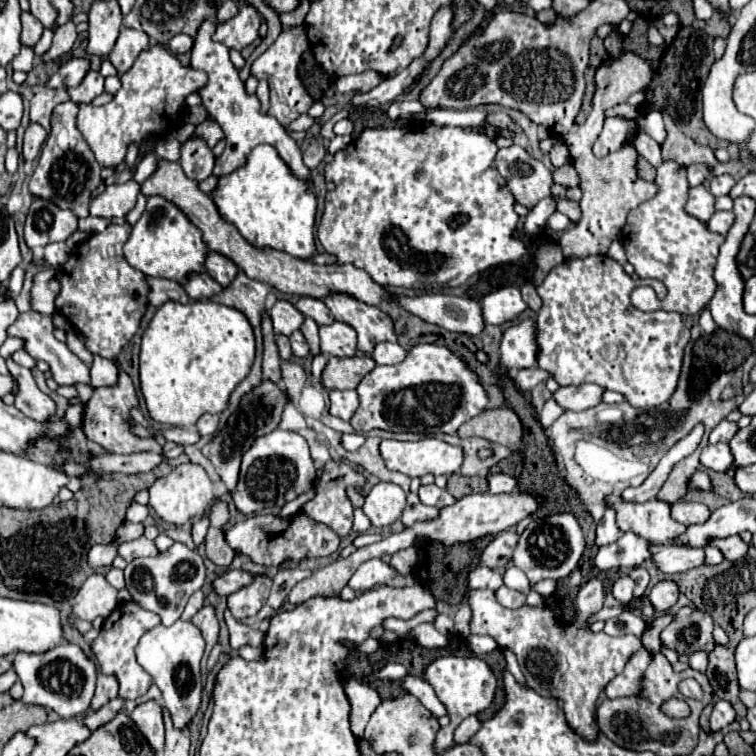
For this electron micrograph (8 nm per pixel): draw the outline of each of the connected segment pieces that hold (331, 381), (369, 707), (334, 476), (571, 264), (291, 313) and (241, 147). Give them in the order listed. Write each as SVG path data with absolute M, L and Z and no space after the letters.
M369 355L355 357L331 357L321 373L321 383L325 389L355 389L363 375L375 367L375 361Z
M353 677L345 679L343 687L345 687L345 695L347 695L349 703L351 703L349 721L351 721L353 737L361 739L363 737L363 731L365 731L365 725L367 725L371 713L381 703L381 699L379 699L379 695L377 695L377 691L373 687L363 685L363 683L359 683Z
M343 461L325 463L321 469L321 475L319 475L319 481L315 483L315 497L311 501L303 503L301 511L305 515L309 515L315 523L327 525L331 531L335 531L339 535L339 539L345 539L347 535L353 533L353 505L349 503L347 489L357 487L361 491L363 485L365 485L365 475L359 473L357 469L353 469L351 465L347 465Z
M607 255L565 259L553 267L537 287L543 299L543 307L535 319L537 365L549 371L559 385L595 383L621 393L637 409L651 409L665 403L679 381L689 329L677 313L645 313L635 309L631 305L631 291L639 285L653 287L659 299L667 295L661 281L633 281Z
M277 301L269 309L269 317L273 321L275 335L291 335L303 323L303 315L289 301Z
M205 21L201 25L201 29L199 29L197 37L195 37L195 45L191 49L191 67L203 69L209 75L209 83L199 91L199 95L203 99L203 107L215 117L215 121L219 123L219 127L225 133L225 143L227 143L223 155L215 163L213 175L221 177L221 175L229 175L229 173L237 171L237 167L245 165L245 155L249 155L249 151L253 147L257 147L261 143L267 143L267 145L277 149L277 153L281 155L281 159L287 163L287 167L291 169L291 173L297 179L305 181L307 185L313 185L311 183L311 171L303 165L301 149L289 137L285 127L281 123L277 123L275 117L259 113L259 99L255 95L245 93L245 85L239 79L237 69L229 61L229 49L225 45L221 45L221 43L211 41L213 31L215 31L215 25L211 21Z

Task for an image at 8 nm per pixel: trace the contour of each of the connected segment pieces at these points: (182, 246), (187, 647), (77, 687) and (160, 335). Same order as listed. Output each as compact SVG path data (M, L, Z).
M149 197L141 219L133 225L131 237L125 243L123 253L127 263L143 271L145 275L173 279L185 285L191 273L203 271L209 247L203 241L201 231L187 219L187 215L175 203L163 197Z
M175 621L171 627L157 625L149 629L135 647L137 663L153 677L163 693L163 705L169 709L175 727L183 729L197 713L201 703L201 657L205 651L205 639L191 621Z
M61 641L57 647L41 655L19 651L15 655L13 669L19 675L19 681L23 683L25 689L21 699L23 703L53 709L63 719L77 717L91 705L95 693L95 675L97 675L95 663L91 663L87 655L69 641Z
M167 301L157 309L155 317L151 319L141 339L139 377L149 417L163 425L193 427L203 413L225 411L229 395L247 377L253 365L253 357L255 357L253 329L241 311L213 301L191 301L187 305Z

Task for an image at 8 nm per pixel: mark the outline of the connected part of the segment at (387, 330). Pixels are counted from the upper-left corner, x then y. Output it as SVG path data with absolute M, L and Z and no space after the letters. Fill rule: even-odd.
M345 293L325 297L325 305L337 321L347 323L357 331L357 347L363 353L371 353L381 341L397 341L393 321L379 307L369 307Z

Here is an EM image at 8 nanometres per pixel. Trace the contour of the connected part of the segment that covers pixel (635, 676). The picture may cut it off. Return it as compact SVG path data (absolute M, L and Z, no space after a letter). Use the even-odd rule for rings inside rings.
M641 647L625 665L623 673L619 673L615 679L609 681L609 685L605 687L605 693L609 699L615 697L637 697L641 695L641 681L643 681L643 673L651 663L651 653Z

